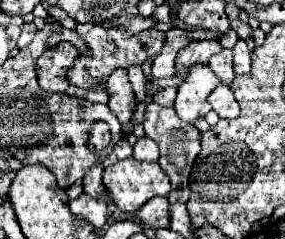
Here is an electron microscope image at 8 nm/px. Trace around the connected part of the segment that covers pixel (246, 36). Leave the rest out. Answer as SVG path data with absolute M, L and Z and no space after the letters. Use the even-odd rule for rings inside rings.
M231 20L231 28L239 34L239 38L245 40L250 51L255 48L255 42L253 40L253 28L247 24L247 22L241 22L241 20Z

